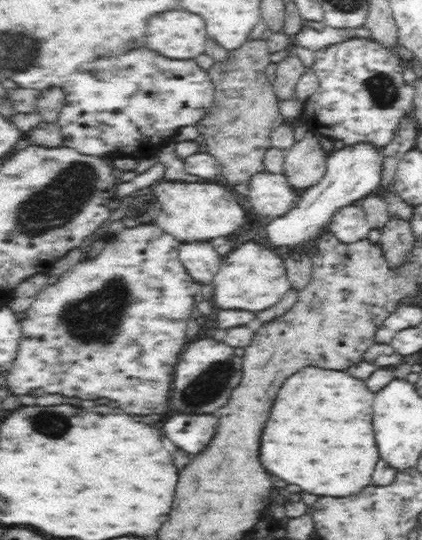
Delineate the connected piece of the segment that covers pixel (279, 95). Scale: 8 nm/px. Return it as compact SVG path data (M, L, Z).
M289 50L288 55L275 65L276 78L269 83L277 100L293 101L297 98L296 83L299 81L307 67L295 53Z

